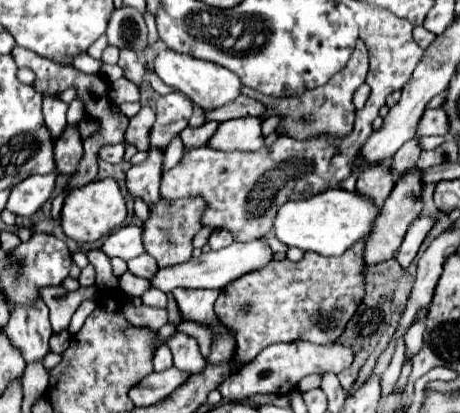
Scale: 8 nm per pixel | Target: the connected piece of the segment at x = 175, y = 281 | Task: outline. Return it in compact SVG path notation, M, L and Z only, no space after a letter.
M256 239L256 241L248 241L248 243L232 243L224 249L218 251L210 251L210 253L202 253L198 259L190 259L188 263L182 265L174 265L168 269L160 269L150 281L156 289L168 293L174 287L208 287L208 289L220 289L230 285L230 281L264 269L270 261L274 259L274 251L270 249L270 245L264 239Z

